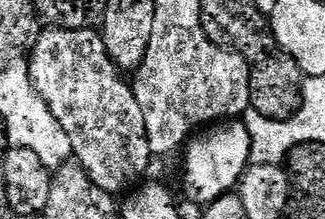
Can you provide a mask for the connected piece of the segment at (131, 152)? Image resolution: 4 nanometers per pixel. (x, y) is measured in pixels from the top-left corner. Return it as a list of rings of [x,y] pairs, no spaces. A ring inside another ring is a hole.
[[[46,27],[43,30],[35,41],[33,38],[28,49],[29,75],[35,89],[68,133],[73,156],[78,164],[84,167],[92,181],[111,195],[127,192],[142,179],[140,177],[154,159],[147,139],[147,128],[144,127],[144,111],[136,100],[133,86],[122,79],[123,74],[108,55],[108,49],[99,30],[59,27]]]

